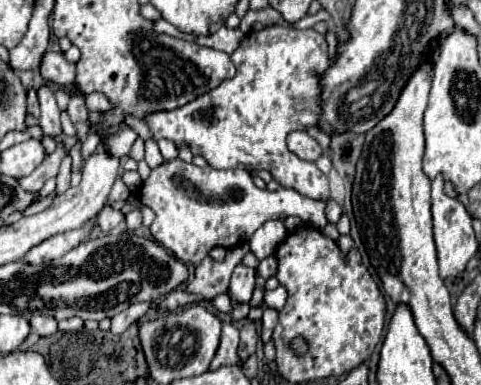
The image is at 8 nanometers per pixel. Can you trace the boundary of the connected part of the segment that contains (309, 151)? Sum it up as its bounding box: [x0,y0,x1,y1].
[287,131,321,161]

